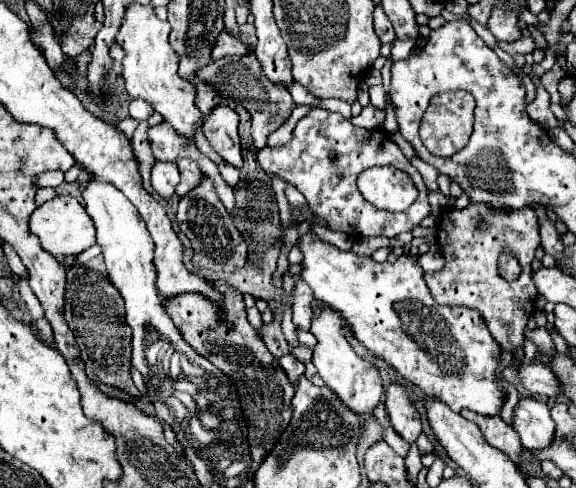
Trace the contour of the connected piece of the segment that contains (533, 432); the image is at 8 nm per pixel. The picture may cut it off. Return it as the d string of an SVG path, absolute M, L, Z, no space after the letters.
M523 397L517 401L513 411L513 427L521 437L521 445L529 451L539 451L549 445L555 433L549 407L533 397Z

